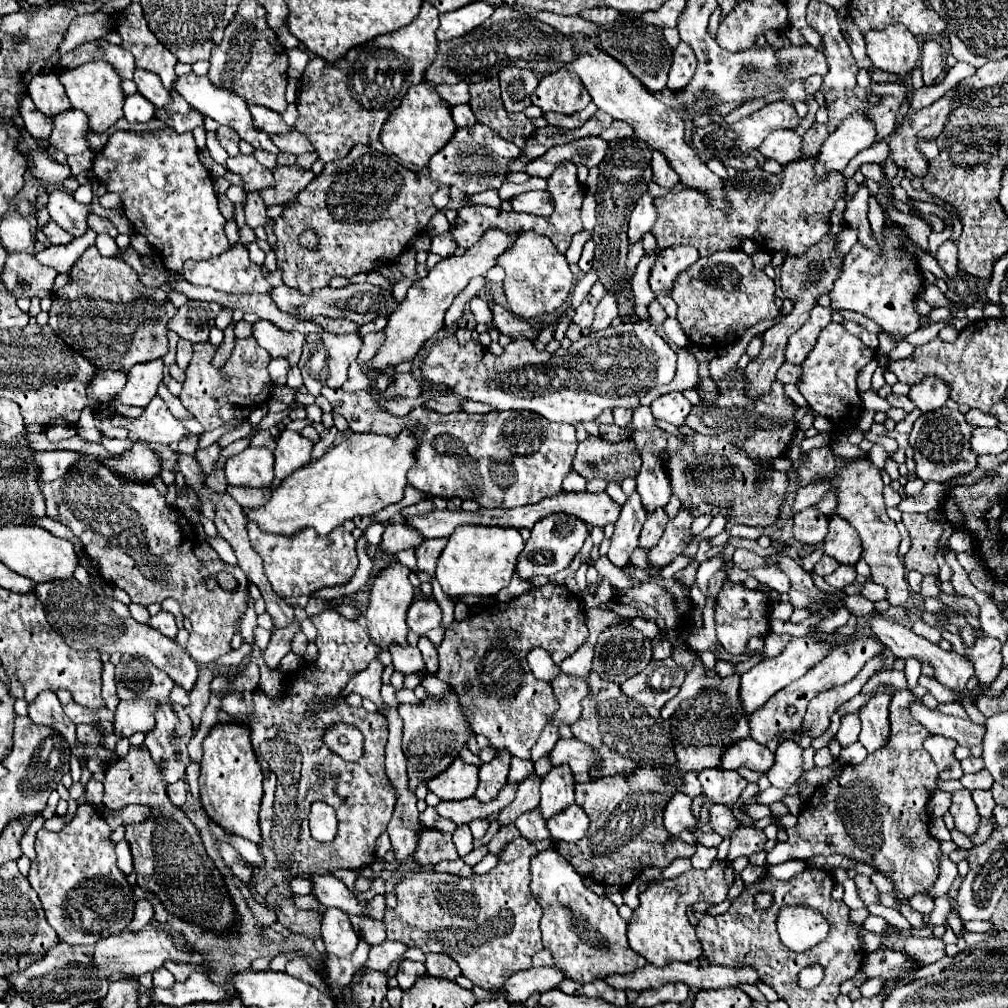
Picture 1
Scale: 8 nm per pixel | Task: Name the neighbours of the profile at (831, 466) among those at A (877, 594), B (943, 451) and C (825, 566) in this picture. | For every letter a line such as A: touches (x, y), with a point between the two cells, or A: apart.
A: touches (882, 586)
B: apart
C: apart

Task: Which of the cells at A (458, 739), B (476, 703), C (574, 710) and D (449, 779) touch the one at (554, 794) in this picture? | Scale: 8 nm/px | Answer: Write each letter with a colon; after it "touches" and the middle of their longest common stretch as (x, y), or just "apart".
A: apart
B: apart
C: apart
D: apart

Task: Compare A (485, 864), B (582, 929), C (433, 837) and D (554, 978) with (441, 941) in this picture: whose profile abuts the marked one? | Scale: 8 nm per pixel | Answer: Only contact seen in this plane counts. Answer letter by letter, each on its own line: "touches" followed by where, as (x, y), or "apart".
A: touches (492, 867)
B: touches (535, 899)
C: touches (424, 866)
D: touches (513, 974)

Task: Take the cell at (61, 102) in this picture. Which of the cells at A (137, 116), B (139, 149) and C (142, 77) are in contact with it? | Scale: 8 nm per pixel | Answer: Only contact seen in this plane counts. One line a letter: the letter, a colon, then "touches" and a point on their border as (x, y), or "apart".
A: apart
B: apart
C: apart

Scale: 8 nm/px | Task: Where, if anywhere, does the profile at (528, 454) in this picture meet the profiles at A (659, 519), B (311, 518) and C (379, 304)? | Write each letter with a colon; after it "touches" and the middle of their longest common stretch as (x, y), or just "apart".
A: apart
B: touches (396, 435)
C: apart

